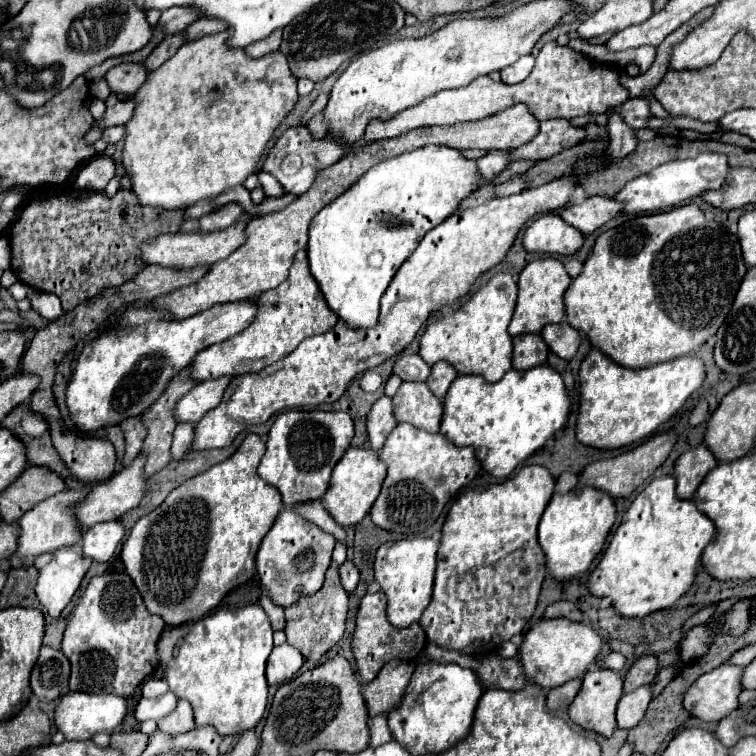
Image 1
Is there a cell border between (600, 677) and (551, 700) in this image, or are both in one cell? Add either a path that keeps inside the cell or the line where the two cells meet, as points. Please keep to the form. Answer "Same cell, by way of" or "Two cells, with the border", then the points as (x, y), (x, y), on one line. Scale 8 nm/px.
Two cells, with the border (565, 713), (578, 695), (578, 692), (580, 692), (582, 679)

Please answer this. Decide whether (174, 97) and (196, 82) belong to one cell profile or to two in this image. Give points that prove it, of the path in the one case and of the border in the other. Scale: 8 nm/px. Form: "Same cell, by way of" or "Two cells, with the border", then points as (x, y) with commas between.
Same cell, by way of (183, 83)

